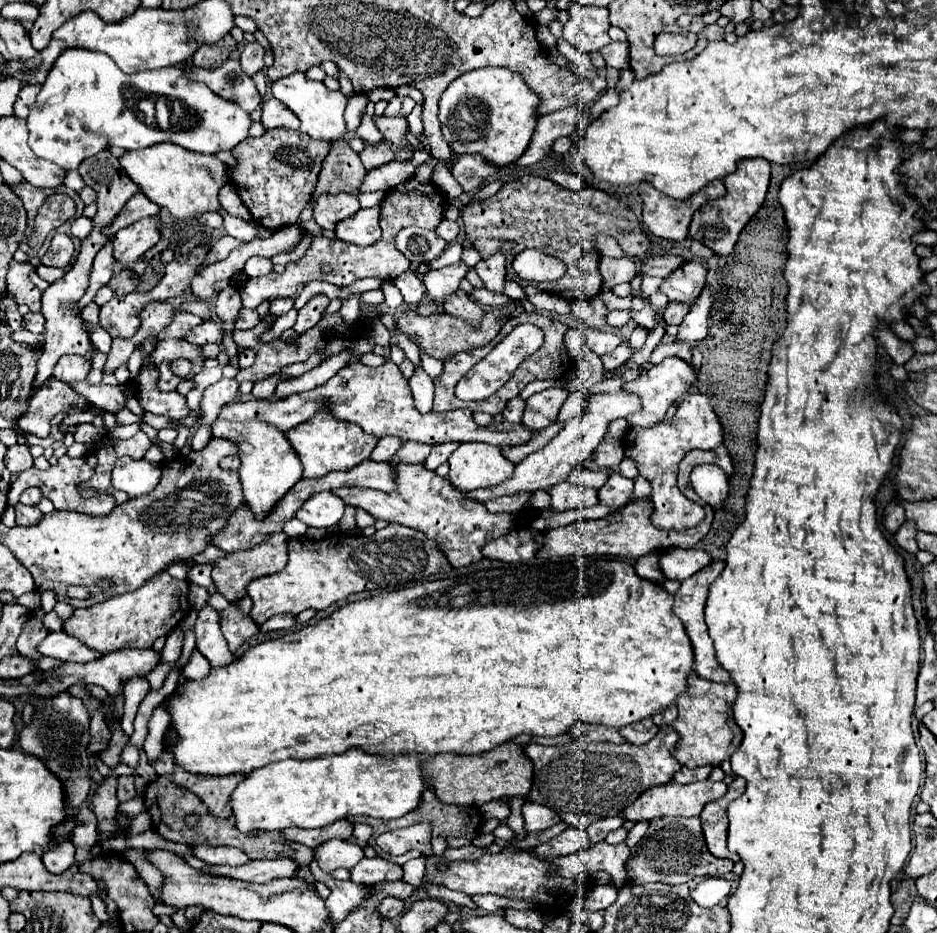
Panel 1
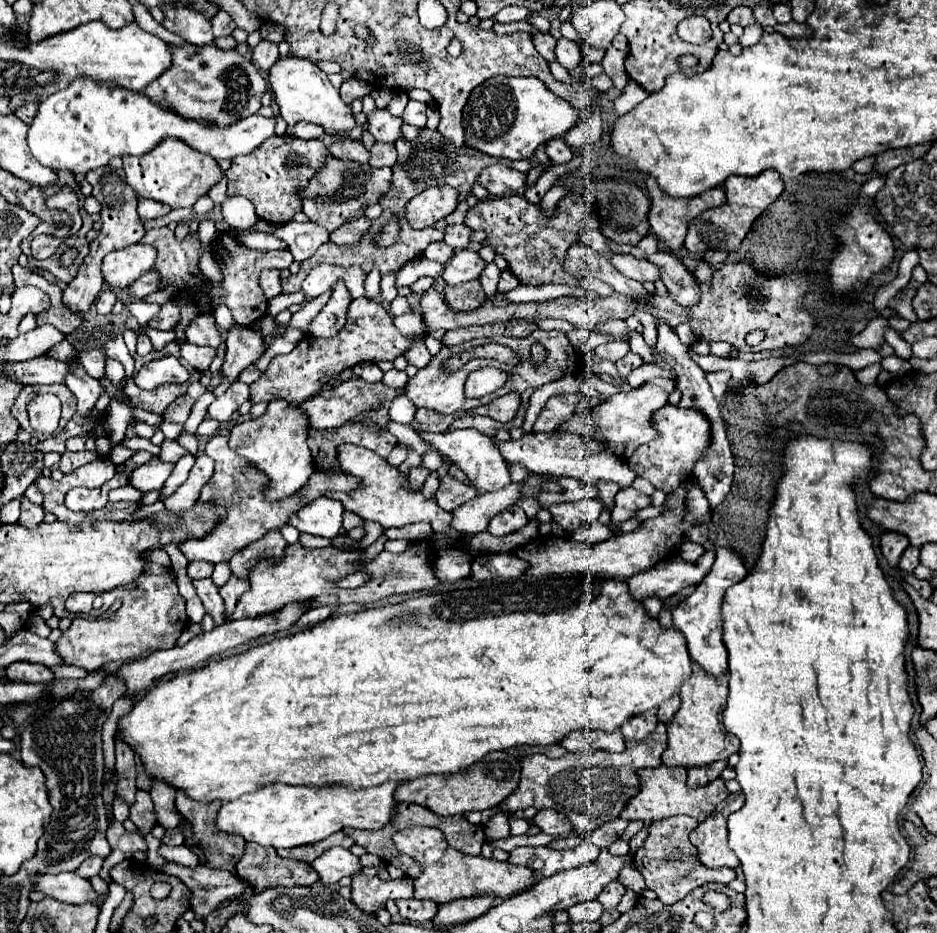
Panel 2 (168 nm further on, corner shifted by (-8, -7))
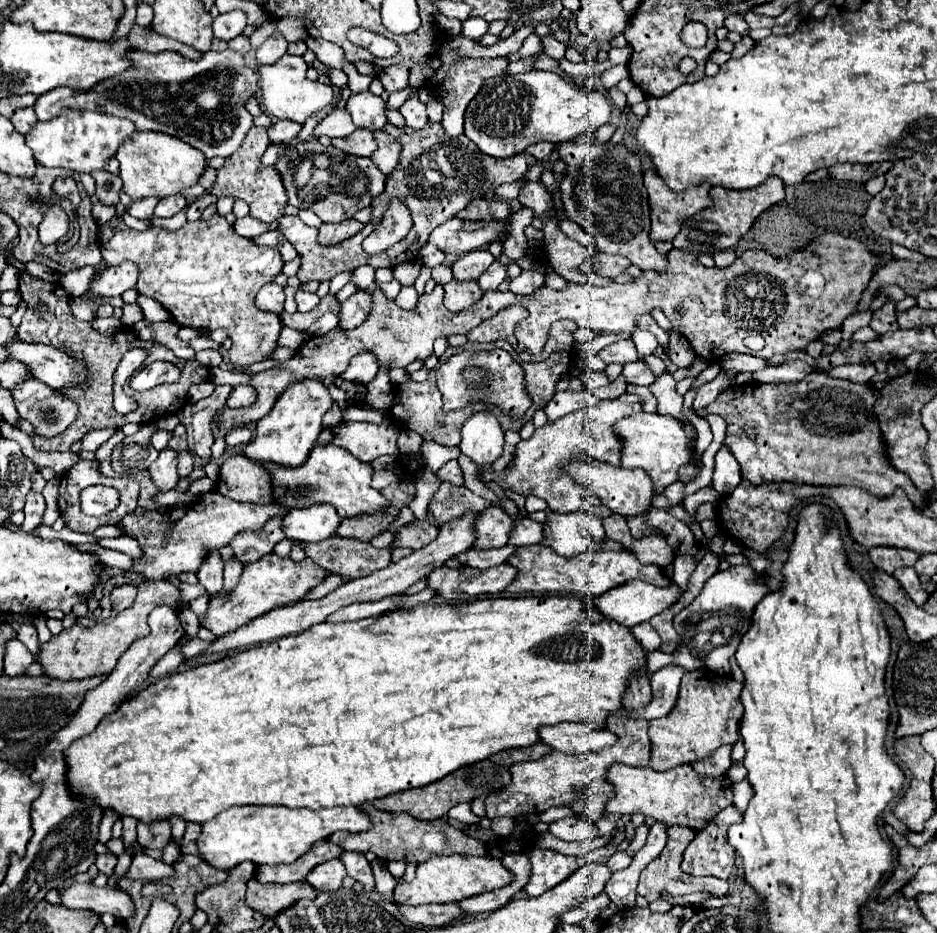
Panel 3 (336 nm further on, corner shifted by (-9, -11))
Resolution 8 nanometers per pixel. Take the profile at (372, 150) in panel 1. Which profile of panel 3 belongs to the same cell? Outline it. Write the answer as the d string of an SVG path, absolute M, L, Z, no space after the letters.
M376 130L374 132L374 138L378 142L378 148L376 152L370 156L372 162L384 172L384 174L390 174L396 164L398 164L398 154L400 154L400 144L396 138L392 138L388 132L384 130Z

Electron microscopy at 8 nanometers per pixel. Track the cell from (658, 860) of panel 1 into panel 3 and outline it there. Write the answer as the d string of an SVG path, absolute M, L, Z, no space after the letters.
M672 826L668 830L668 844L666 848L660 852L660 856L648 864L648 868L642 870L640 874L640 882L638 882L638 888L636 892L640 896L644 896L648 902L652 902L661 899L661 892L668 890L670 894L674 896L684 896L684 894L692 894L695 892L706 892L710 896L726 896L728 894L728 888L730 884L726 880L714 880L714 878L694 878L694 876L688 876L680 870L680 862L682 862L682 852L686 850L688 842L692 842L696 836L696 832L692 828L682 828L682 826Z

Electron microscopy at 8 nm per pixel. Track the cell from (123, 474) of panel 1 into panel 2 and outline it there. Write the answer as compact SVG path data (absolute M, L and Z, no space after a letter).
M151 458L147 464L135 468L129 476L129 484L137 488L139 492L151 492L151 490L161 490L167 476L171 474L173 464L161 462L159 458Z

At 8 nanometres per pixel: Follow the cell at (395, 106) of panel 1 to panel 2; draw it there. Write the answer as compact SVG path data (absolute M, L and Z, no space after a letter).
M409 100L409 104L407 104L407 108L403 110L403 116L401 116L401 118L403 118L403 122L407 122L407 124L413 124L413 126L423 128L425 122L427 122L425 110L427 110L427 104Z

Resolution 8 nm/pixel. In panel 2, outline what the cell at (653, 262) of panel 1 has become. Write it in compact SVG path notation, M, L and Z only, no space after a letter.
M613 254L611 264L625 276L639 280L639 282L657 282L661 278L661 266L649 262L649 260L639 260L631 254Z

